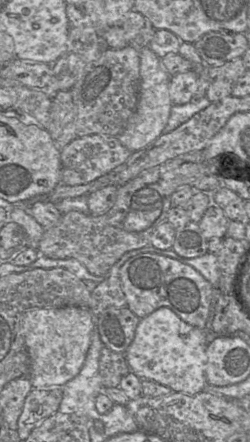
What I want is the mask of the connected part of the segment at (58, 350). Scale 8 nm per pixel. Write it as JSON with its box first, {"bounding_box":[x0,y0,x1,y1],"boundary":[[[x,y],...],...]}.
{"bounding_box":[22,307,95,387],"boundary":[[[84,307],[36,308],[26,312],[22,320],[22,327],[30,358],[29,379],[32,387],[62,387],[75,378],[85,363],[95,325],[95,317],[88,308]]]}

